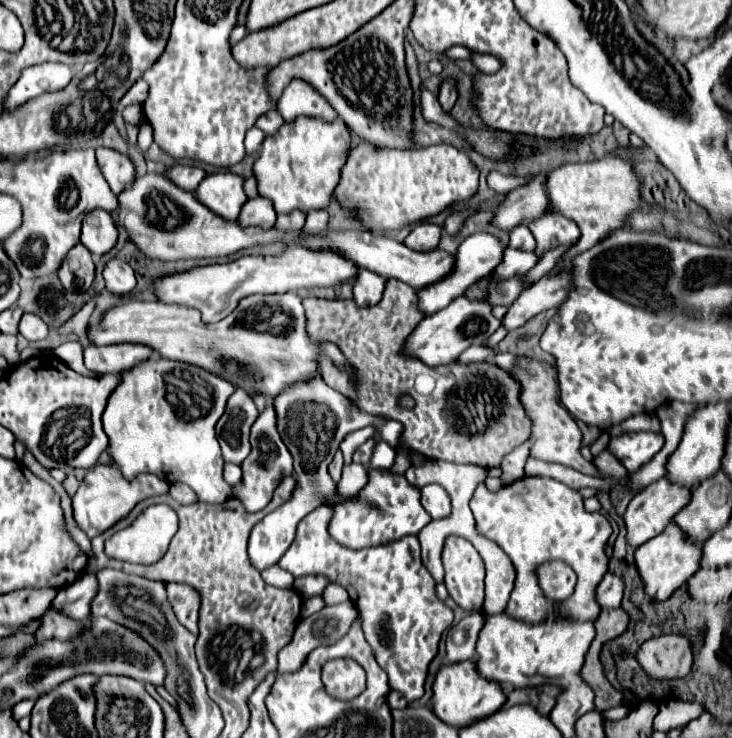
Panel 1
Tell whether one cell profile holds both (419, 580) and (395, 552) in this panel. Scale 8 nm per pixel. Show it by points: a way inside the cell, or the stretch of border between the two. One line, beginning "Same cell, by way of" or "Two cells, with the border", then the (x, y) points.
Same cell, by way of (412, 580)

